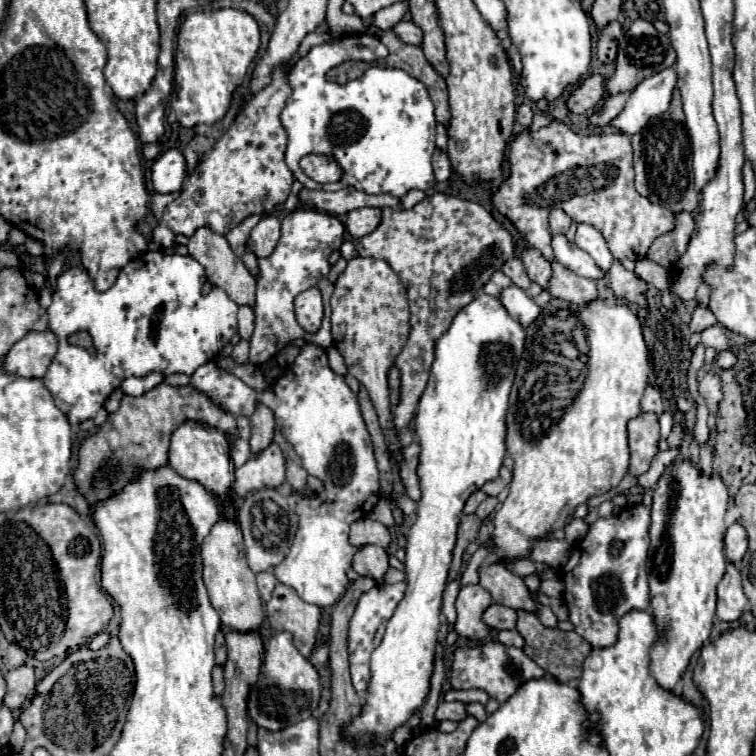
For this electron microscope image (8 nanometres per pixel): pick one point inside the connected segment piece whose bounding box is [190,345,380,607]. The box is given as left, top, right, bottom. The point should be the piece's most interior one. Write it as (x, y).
(318, 415)

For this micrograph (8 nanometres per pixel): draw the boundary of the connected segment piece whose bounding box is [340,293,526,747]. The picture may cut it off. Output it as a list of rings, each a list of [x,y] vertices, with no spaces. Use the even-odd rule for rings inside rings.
[[[480,293],[470,305],[458,311],[450,329],[436,341],[436,359],[430,369],[428,385],[420,397],[414,429],[420,441],[420,489],[422,499],[416,511],[416,523],[410,529],[406,543],[406,595],[398,603],[392,619],[388,621],[382,643],[372,651],[370,671],[372,677],[366,689],[366,701],[358,715],[340,727],[340,737],[352,741],[356,747],[376,747],[392,739],[394,731],[408,723],[408,719],[424,705],[430,693],[430,677],[434,673],[434,659],[438,651],[440,609],[452,563],[452,549],[456,545],[456,531],[466,499],[478,491],[486,481],[498,477],[502,459],[506,455],[506,411],[508,395],[514,383],[516,367],[524,351],[526,331],[516,323],[498,297]]]

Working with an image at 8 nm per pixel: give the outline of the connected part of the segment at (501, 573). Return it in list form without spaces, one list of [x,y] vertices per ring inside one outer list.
[[[492,563],[488,567],[480,567],[480,585],[490,591],[494,603],[512,607],[516,611],[538,613],[538,605],[532,599],[526,583],[522,577],[514,575],[500,563]]]

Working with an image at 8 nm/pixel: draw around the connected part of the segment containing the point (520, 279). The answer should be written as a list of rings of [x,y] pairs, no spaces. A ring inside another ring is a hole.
[[[512,257],[510,261],[506,261],[504,267],[502,267],[502,273],[508,275],[514,285],[518,285],[522,289],[528,289],[530,287],[530,279],[528,279],[528,275],[524,271],[524,263],[522,263],[520,257]]]

